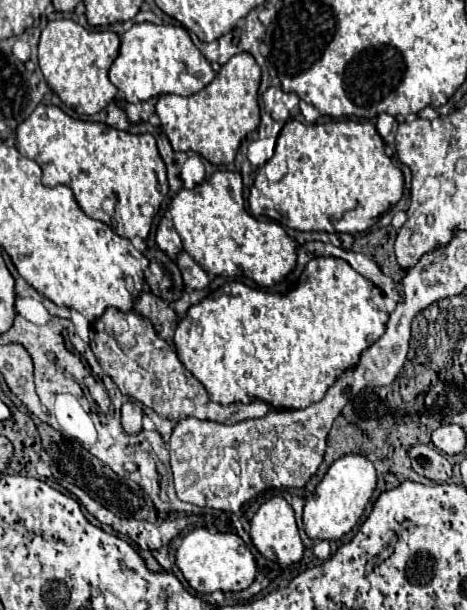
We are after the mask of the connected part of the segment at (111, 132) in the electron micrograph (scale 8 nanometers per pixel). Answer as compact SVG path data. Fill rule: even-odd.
M40 103L34 113L18 125L16 149L40 165L46 187L70 187L88 217L104 221L120 237L148 237L150 223L168 193L166 167L158 153L156 139L150 133L132 135L106 123L72 119L60 107ZM104 199L114 199L112 215L104 213ZM142 207L152 207L152 211L144 213Z

